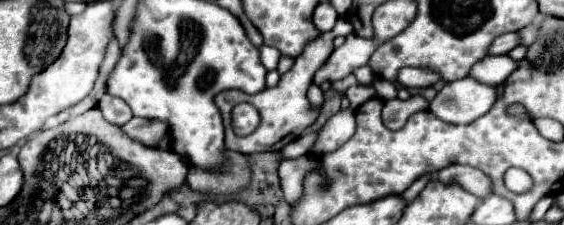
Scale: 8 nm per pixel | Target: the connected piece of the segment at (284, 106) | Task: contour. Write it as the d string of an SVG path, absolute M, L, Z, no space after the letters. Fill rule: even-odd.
M340 17L336 21L336 27L328 33L320 33L314 41L310 41L304 51L296 57L294 61L294 67L284 73L278 81L276 87L266 87L264 91L260 93L254 93L254 95L248 95L244 91L238 91L238 89L230 89L230 91L220 91L214 101L224 117L224 127L226 127L226 149L230 151L238 151L238 153L262 153L262 151L280 151L282 147L286 147L288 143L296 141L302 131L314 123L314 119L318 117L318 111L310 107L308 99L306 99L306 91L308 87L312 85L312 77L316 73L316 67L320 67L320 63L324 63L324 59L330 57L332 49L334 49L334 39L338 35L350 35L352 33L352 23L346 21L344 17ZM238 101L248 101L250 105L254 105L260 113L260 125L256 127L254 133L246 135L246 137L238 137L234 131L232 131L232 109L238 105Z

